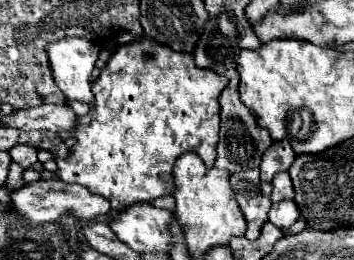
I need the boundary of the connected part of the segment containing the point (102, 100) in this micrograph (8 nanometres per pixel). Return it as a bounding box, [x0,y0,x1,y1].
[56,41,226,223]

